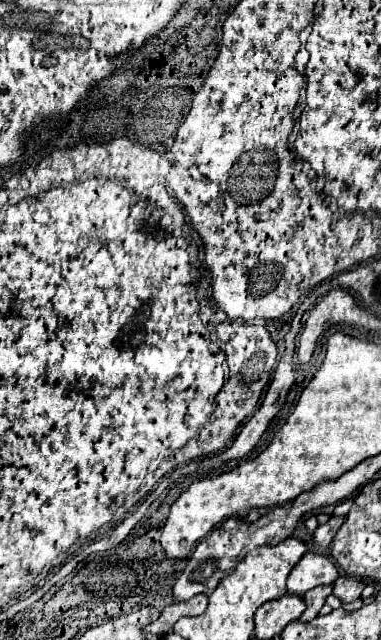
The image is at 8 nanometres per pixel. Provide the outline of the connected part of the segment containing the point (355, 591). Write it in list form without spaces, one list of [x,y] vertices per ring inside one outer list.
[[[339,576],[333,584],[333,594],[341,600],[341,604],[351,604],[357,598],[361,598],[361,592],[365,588],[365,582],[351,576]]]

